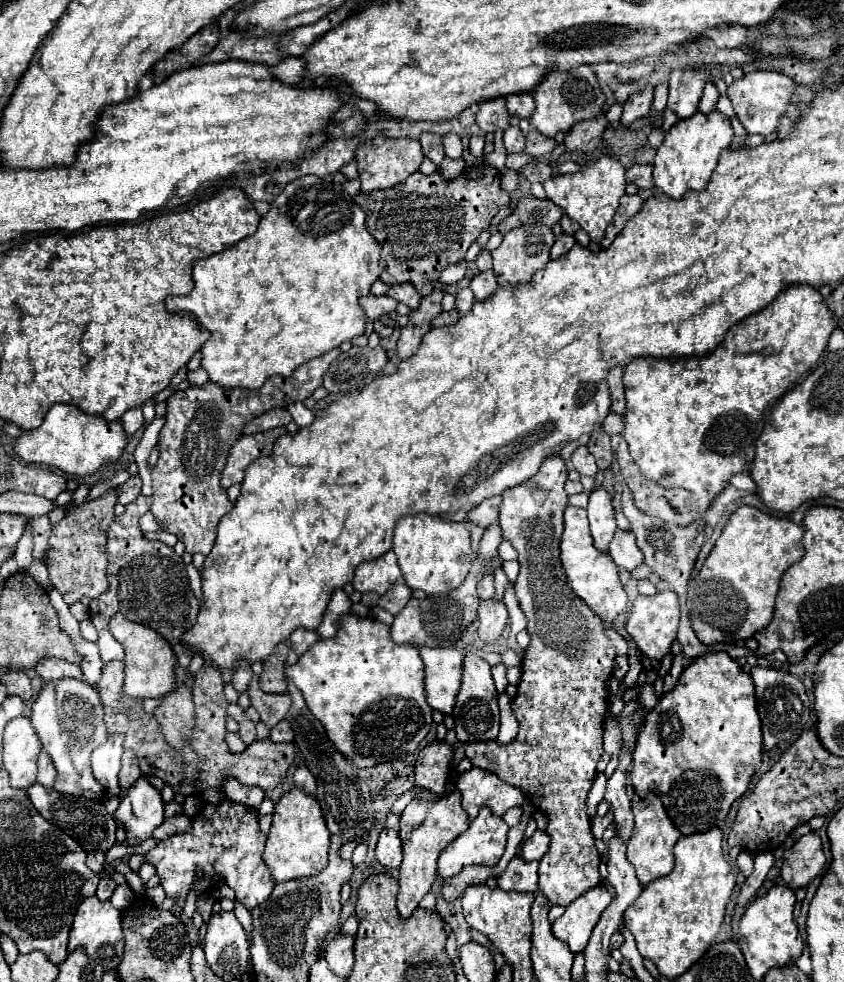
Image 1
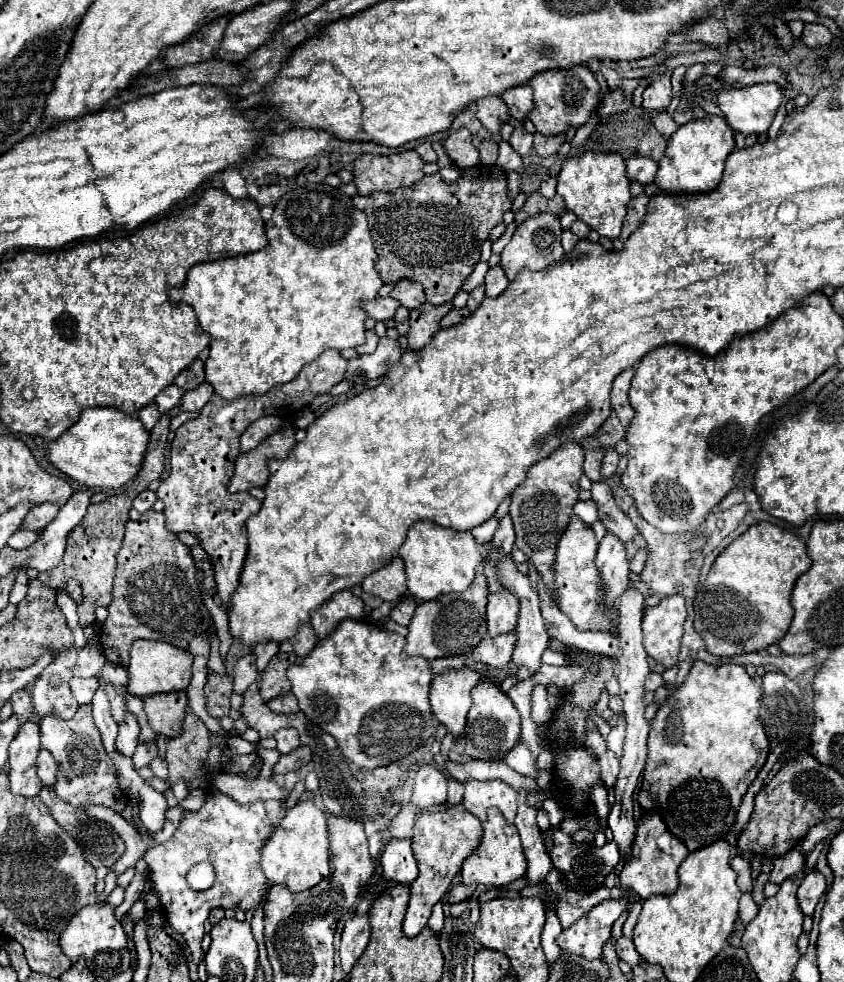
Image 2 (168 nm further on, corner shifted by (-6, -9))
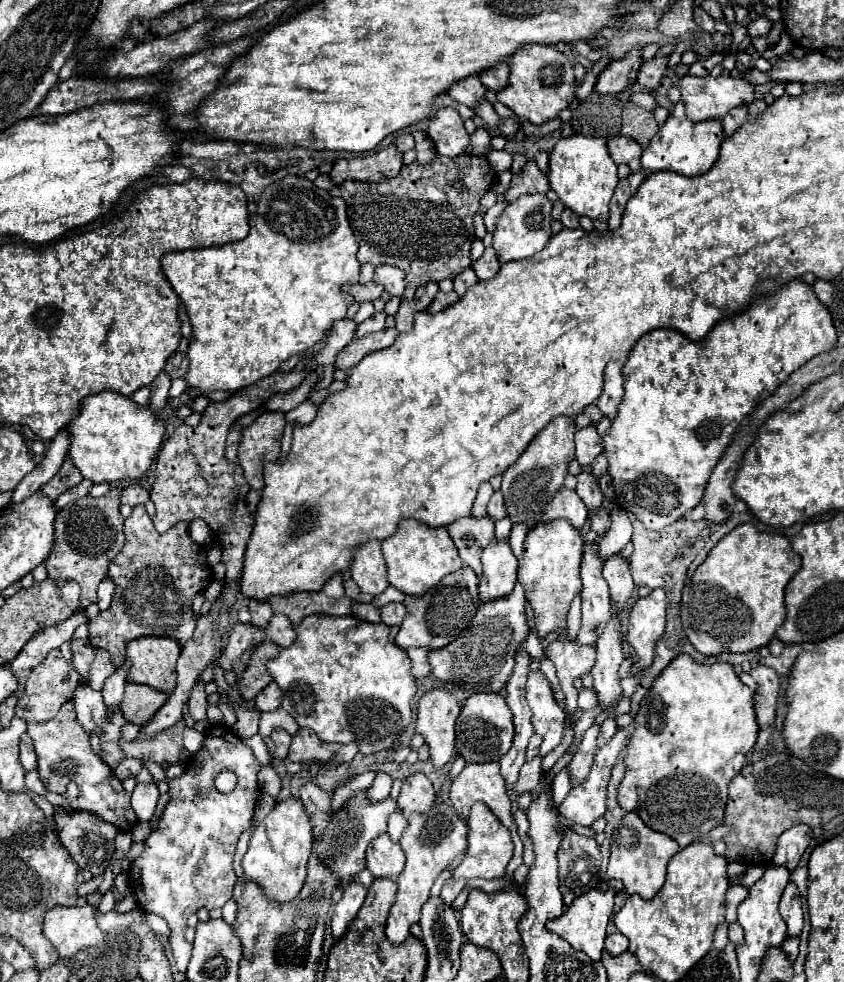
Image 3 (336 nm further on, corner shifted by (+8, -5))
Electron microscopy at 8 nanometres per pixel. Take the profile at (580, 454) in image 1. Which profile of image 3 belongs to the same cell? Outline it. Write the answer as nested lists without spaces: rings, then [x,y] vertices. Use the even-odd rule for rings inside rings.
[[[593,426],[581,428],[575,432],[575,460],[579,462],[579,466],[589,466],[593,462],[595,456],[599,456],[603,452],[603,444],[601,444],[601,436],[597,434],[597,430]]]

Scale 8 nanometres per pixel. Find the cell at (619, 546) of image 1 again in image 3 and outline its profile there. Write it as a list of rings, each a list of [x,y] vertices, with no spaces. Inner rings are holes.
[[[581,472],[577,476],[577,488],[575,492],[581,496],[581,500],[585,502],[585,506],[589,508],[589,514],[597,514],[601,510],[601,502],[603,502],[603,494],[599,490],[599,482],[591,472]]]

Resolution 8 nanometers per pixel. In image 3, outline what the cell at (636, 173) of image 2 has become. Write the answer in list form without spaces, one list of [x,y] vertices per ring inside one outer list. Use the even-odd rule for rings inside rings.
[[[625,136],[609,138],[607,146],[609,146],[609,154],[611,154],[611,158],[617,166],[619,164],[629,164],[633,158],[639,158],[641,152],[643,152],[641,146],[637,146],[635,140],[629,140]]]

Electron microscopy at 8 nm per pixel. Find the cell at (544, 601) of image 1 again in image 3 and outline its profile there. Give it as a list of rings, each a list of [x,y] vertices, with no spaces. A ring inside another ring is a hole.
[[[557,418],[553,424],[547,424],[539,434],[533,444],[527,446],[525,454],[521,454],[521,460],[513,464],[505,474],[503,474],[503,484],[501,492],[505,496],[505,506],[507,506],[507,516],[509,520],[515,522],[525,522],[529,528],[533,528],[541,516],[545,504],[553,498],[555,492],[563,488],[563,480],[567,476],[567,466],[575,456],[575,444],[573,444],[573,434],[575,434],[575,424],[571,418]]]

